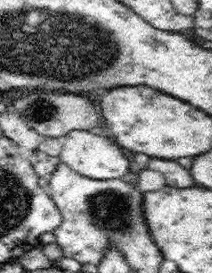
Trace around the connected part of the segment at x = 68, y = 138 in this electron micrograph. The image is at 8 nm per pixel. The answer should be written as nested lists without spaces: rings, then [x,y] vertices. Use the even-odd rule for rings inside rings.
[[[71,131],[61,138],[61,144],[60,160],[81,176],[111,180],[123,178],[129,172],[129,160],[121,148],[101,136],[101,132]]]

